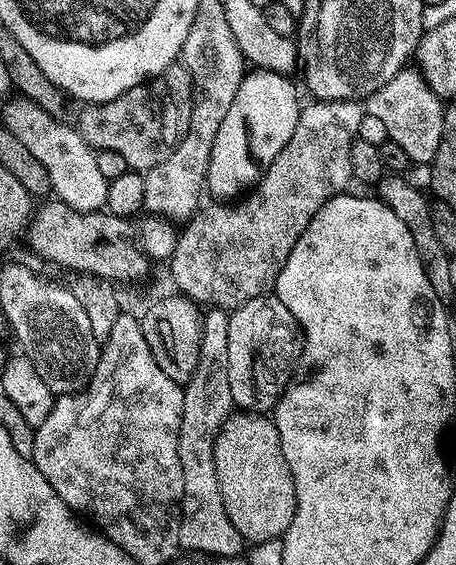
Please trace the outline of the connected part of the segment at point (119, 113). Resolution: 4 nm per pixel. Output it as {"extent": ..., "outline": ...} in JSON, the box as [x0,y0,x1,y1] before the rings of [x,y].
{"extent":[76,62,194,173],"outline":[[[181,62],[153,79],[120,93],[107,103],[88,103],[78,112],[76,130],[95,152],[112,150],[127,161],[129,170],[145,173],[173,153],[188,133],[194,108],[194,79]]]}

